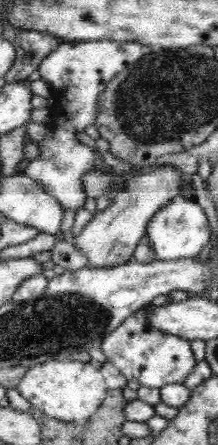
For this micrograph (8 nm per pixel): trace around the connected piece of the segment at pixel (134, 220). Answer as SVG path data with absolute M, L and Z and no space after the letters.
M173 167L157 168L145 177L135 176L127 183L127 191L117 191L114 200L106 209L93 214L82 231L73 236L74 248L80 251L89 263L89 268L111 268L133 261L133 255L139 240L146 233L147 223L163 205L167 205L175 194L179 193L181 180L179 171Z

